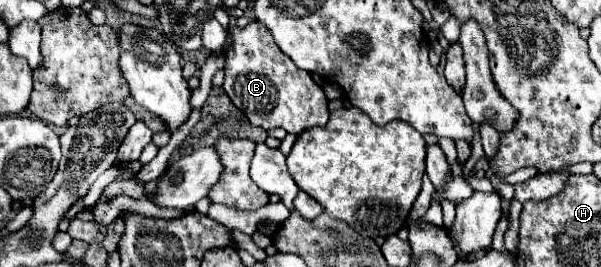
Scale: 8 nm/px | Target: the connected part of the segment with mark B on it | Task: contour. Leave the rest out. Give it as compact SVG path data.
M250 22L244 28L230 26L228 36L232 42L224 50L224 86L222 88L226 90L226 94L230 96L234 106L246 114L250 124L260 126L264 130L282 126L286 132L294 132L294 134L300 134L302 130L312 128L312 126L328 124L330 110L328 110L328 98L326 98L324 90L312 80L312 76L308 72L294 68L294 62L286 54L282 54L282 50L276 46L270 30L264 24Z

